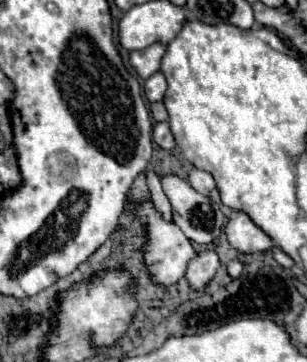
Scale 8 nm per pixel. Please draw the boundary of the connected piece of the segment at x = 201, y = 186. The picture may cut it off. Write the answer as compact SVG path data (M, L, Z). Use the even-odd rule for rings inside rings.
M193 168L193 170L189 172L189 184L191 184L197 192L201 192L201 194L205 194L205 196L209 196L209 192L215 188L213 176L211 176L209 172L203 172L203 170L197 170L197 168Z

